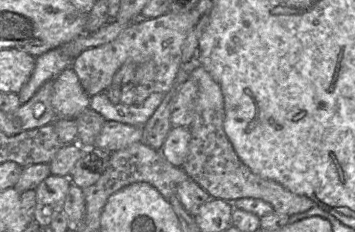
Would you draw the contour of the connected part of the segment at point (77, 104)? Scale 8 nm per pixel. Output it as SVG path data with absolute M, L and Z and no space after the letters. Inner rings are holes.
M71 67L63 70L53 79L52 106L56 118L63 119L74 119L90 108L90 96Z

